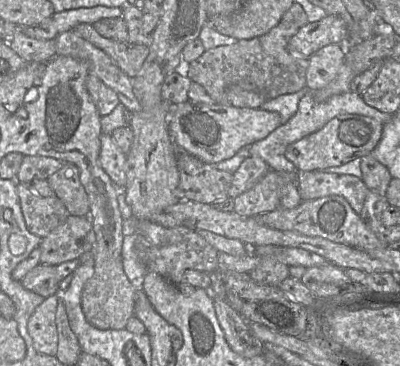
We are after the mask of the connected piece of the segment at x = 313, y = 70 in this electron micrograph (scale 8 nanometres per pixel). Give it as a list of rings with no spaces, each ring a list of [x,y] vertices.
[[[330,44],[309,57],[306,86],[310,91],[321,89],[332,82],[344,64],[346,55],[343,44]]]

